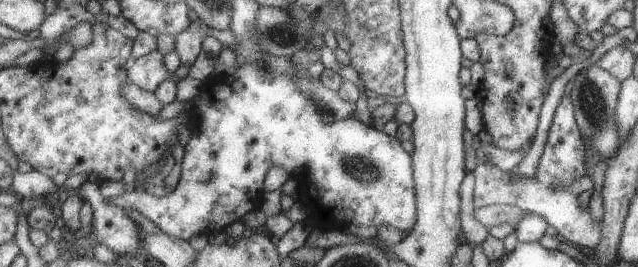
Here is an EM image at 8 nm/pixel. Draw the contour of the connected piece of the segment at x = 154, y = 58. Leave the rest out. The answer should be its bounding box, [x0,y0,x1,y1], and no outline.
[129,49,179,92]

